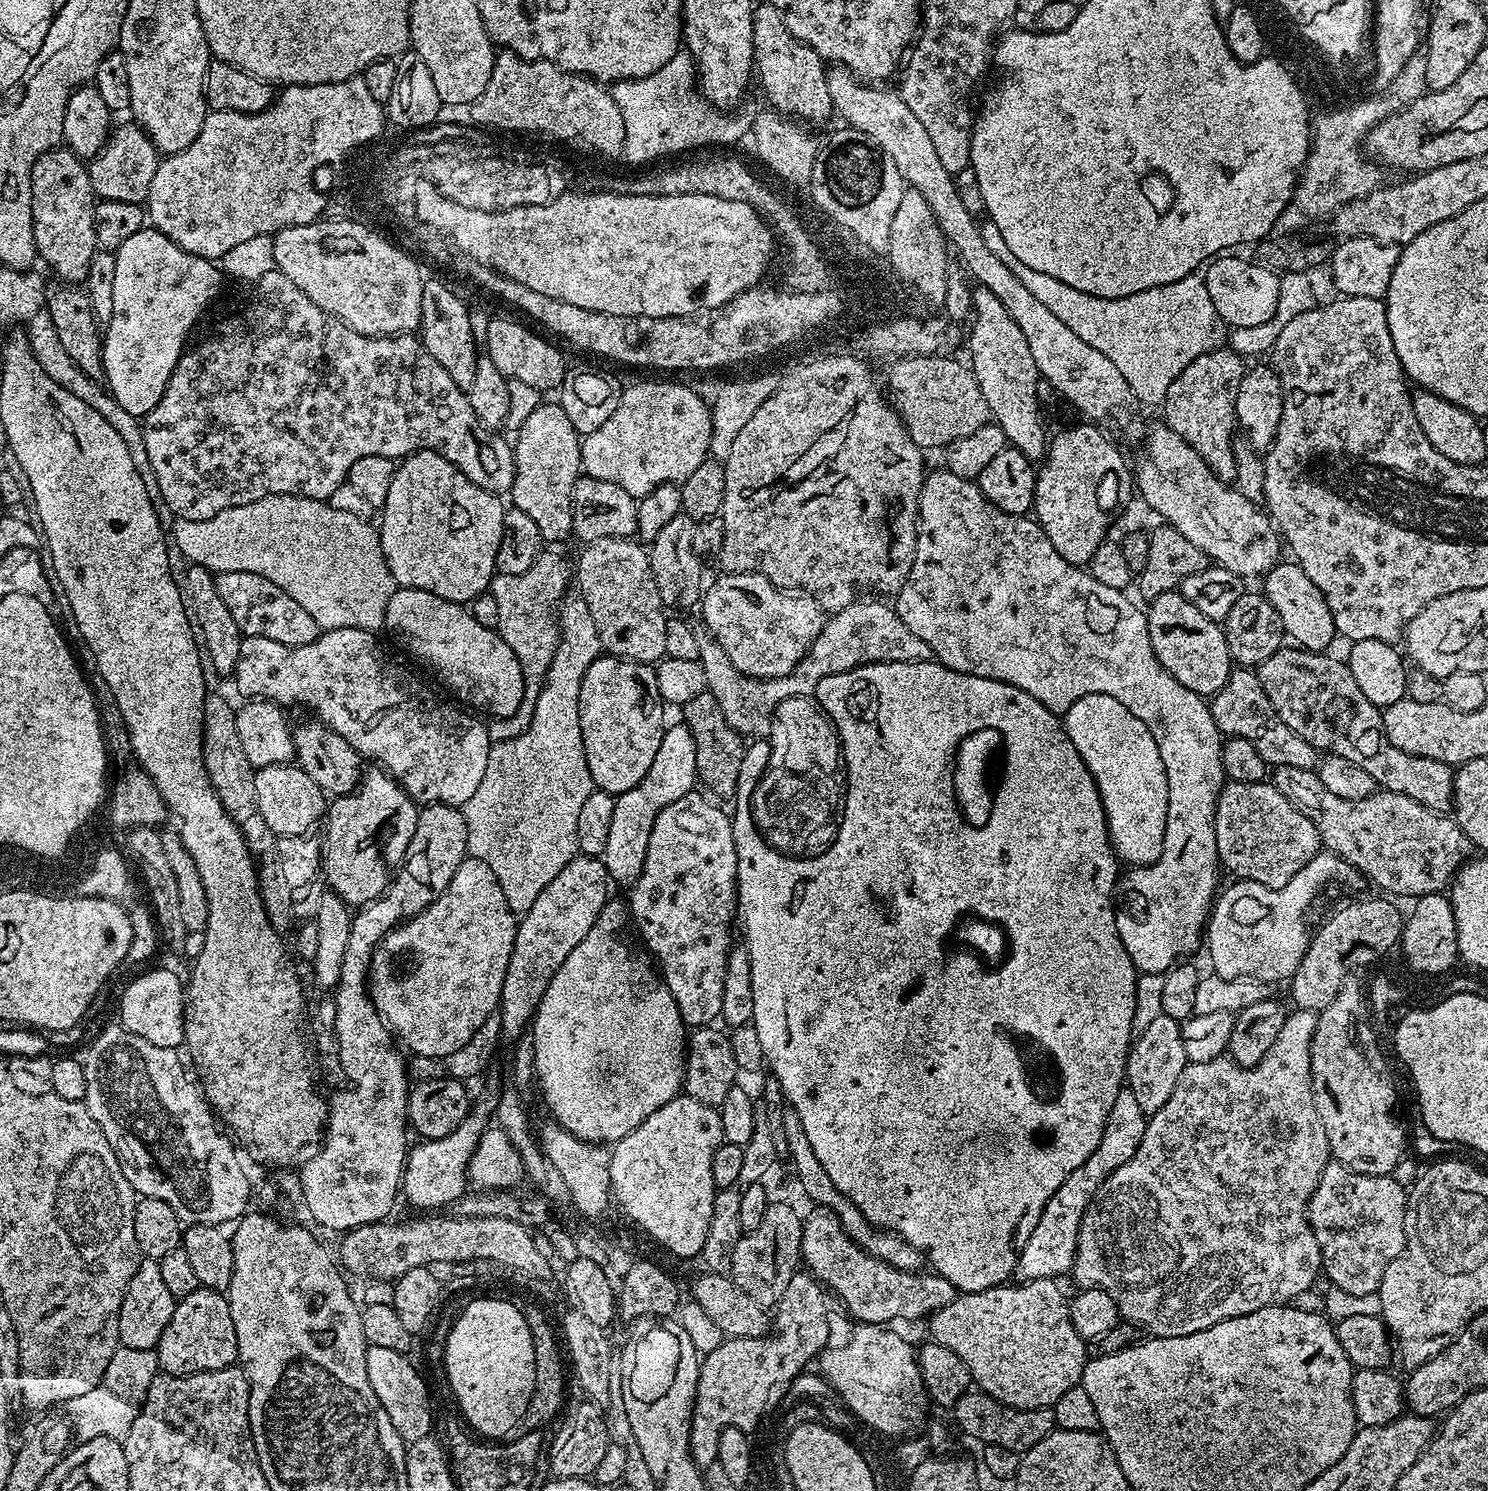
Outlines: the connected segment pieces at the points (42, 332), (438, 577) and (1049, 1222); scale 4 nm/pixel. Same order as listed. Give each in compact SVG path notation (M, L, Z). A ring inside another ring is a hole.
M47 314L34 317L27 322L26 329L28 329L26 339L32 345L32 352L40 363L40 369L54 382L63 384L70 394L82 398L82 402L86 402L86 406L98 410L98 414L102 414L102 418L106 418L106 422L110 422L110 426L114 426L114 430L118 430L118 434L122 434L122 442L126 442L126 450L130 450L130 458L134 461L134 470L143 473L148 468L148 460L144 446L144 433L137 417L126 414L126 410L122 410L122 406L118 406L118 402L112 399L111 395L97 381L89 378L70 358L70 354L66 354L66 350L62 350L62 342L58 342L58 334Z
M414 452L410 456L403 457L399 461L394 478L390 482L390 491L386 494L386 502L379 513L379 516L381 515L380 524L378 523L378 535L380 537L380 545L382 546L382 554L393 581L401 588L426 590L430 594L438 594L438 598L446 598L455 604L467 605L475 600L477 596L485 595L489 591L492 577L497 574L496 554L504 533L506 508L505 505L500 505L500 500L501 497L497 493L487 492L485 488L474 486L474 482L470 482L470 478L466 478L466 474L459 472L453 464L446 462L446 458L442 458L437 452Z
M1121 1090L1118 1098L1114 1098L1114 1106L1110 1106L1110 1114L1106 1118L1106 1126L1094 1154L1090 1154L1090 1158L1086 1158L1086 1162L1082 1162L1082 1166L1078 1166L1078 1170L1074 1170L1074 1174L1070 1174L1070 1178L1066 1178L1066 1182L1054 1190L1034 1230L1030 1230L1028 1237L1019 1245L1014 1273L1019 1283L1056 1280L1063 1272L1064 1275L1071 1273L1072 1263L1076 1260L1076 1235L1088 1203L1098 1194L1102 1182L1114 1174L1114 1170L1126 1166L1126 1162L1134 1158L1134 1150L1138 1150L1147 1125L1146 1114L1135 1101L1134 1094Z

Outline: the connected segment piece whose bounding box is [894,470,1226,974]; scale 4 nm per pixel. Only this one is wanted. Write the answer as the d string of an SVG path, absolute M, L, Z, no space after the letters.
M943 470L929 471L924 478L924 485L920 491L920 510L916 522L916 549L912 552L912 562L908 569L908 577L900 585L895 593L894 611L896 616L922 640L926 642L929 653L939 663L945 664L950 670L970 674L978 678L990 678L1001 680L1007 684L1013 684L1018 690L1030 694L1046 710L1057 714L1063 714L1068 707L1077 702L1084 695L1102 694L1117 699L1138 721L1146 726L1146 730L1153 736L1157 744L1158 754L1161 755L1162 766L1165 767L1165 780L1168 787L1168 805L1166 806L1165 841L1162 842L1161 856L1155 864L1148 867L1133 867L1129 876L1119 881L1118 907L1115 909L1116 932L1120 936L1122 946L1130 958L1130 962L1137 973L1165 973L1169 968L1176 967L1181 958L1188 958L1196 947L1201 947L1202 937L1206 932L1206 925L1212 911L1212 905L1218 895L1216 888L1216 868L1218 869L1218 857L1216 854L1216 839L1214 838L1214 814L1216 813L1216 799L1220 789L1226 783L1226 777L1220 761L1220 745L1222 734L1216 729L1216 723L1212 718L1212 711L1206 703L1205 697L1186 690L1165 668L1157 662L1152 653L1148 634L1148 620L1143 611L1140 612L1124 597L1125 593L1118 588L1107 588L1100 582L1094 582L1094 578L1088 575L1083 567L1070 564L1060 557L1058 552L1050 546L1044 533L1041 532L1035 519L1027 515L1011 516L1008 512L1002 512L985 502L977 485L970 480L958 478L958 474L950 474Z

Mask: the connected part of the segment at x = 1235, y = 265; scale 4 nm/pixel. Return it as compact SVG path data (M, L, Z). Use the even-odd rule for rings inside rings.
M1240 254L1221 255L1203 269L1203 272L1205 271L1203 295L1212 303L1211 311L1217 317L1220 315L1228 326L1232 328L1265 327L1268 324L1267 320L1272 320L1276 315L1280 276L1270 270L1264 270L1251 259L1243 260L1236 255Z

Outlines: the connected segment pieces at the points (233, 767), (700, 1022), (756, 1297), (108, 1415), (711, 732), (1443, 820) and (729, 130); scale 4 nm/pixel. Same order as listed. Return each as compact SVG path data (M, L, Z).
M209 695L204 702L204 765L218 798L233 820L242 822L256 810L254 798L254 769L246 762L242 746L238 743L238 722L236 708L228 705L220 696Z
M693 790L678 798L678 802L670 802L670 806L658 813L650 830L646 860L642 862L642 870L631 881L632 889L629 890L628 896L626 895L631 923L643 947L658 965L660 979L670 990L678 1014L692 1030L711 1025L720 1015L722 982L726 982L726 962L729 952L734 947L732 920L734 924L738 916L738 862L732 822L729 813L724 813L718 805L711 802L716 803L707 795Z
M769 1203L768 1209L762 1214L762 1220L754 1230L744 1232L737 1240L730 1257L730 1279L742 1294L746 1294L759 1308L765 1310L775 1309L780 1296L786 1290L790 1278L798 1271L798 1245L800 1243L801 1213L796 1213L788 1204Z
M117 1348L114 1358L110 1358L110 1366L106 1366L106 1374L102 1374L98 1387L90 1390L90 1394L82 1394L67 1401L66 1419L72 1425L75 1435L81 1441L93 1440L99 1436L123 1441L124 1437L130 1434L130 1426L134 1426L134 1418L140 1412L144 1395L148 1392L150 1382L154 1382L157 1375L158 1361L155 1348Z
M707 690L698 694L698 698L690 698L690 702L682 705L682 722L690 730L694 738L694 758L696 759L696 778L702 785L703 791L716 796L735 797L738 786L738 774L742 770L745 741L736 732L722 714L722 706Z
M1292 766L1273 767L1270 783L1276 787L1278 794L1282 794L1282 798L1286 798L1299 812L1306 814L1310 822L1314 822L1314 830L1318 830L1321 845L1327 851L1340 856L1351 868L1355 868L1361 877L1369 876L1384 891L1381 893L1391 894L1393 897L1412 896L1411 898L1435 892L1443 893L1451 885L1452 877L1462 863L1460 851L1466 847L1466 841L1455 819L1431 812L1426 806L1414 802L1414 798L1383 790L1377 790L1361 800L1338 798L1336 794L1330 794L1326 786L1322 786L1315 771Z
M681 50L666 64L637 80L617 80L610 88L624 123L622 160L648 164L659 156L696 148L699 144L728 144L736 132L731 115L717 110L704 99L698 87L698 69L689 53Z

